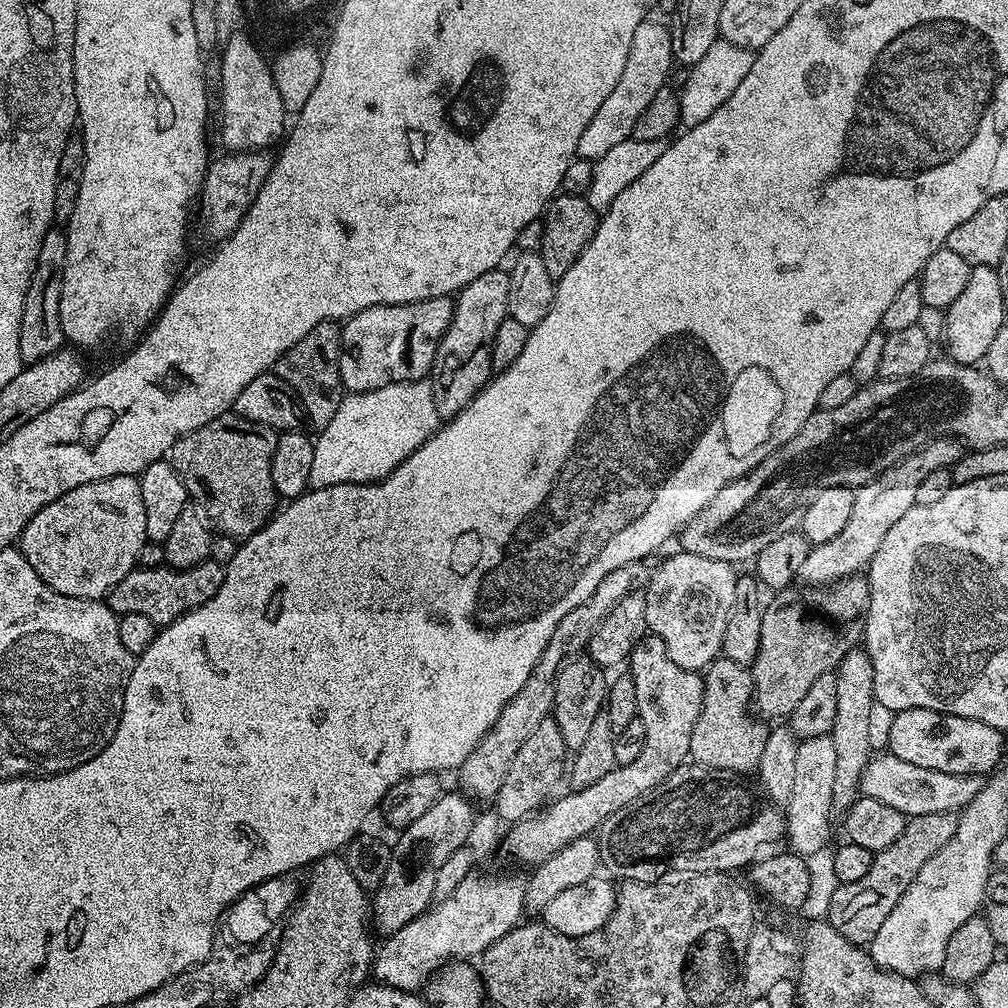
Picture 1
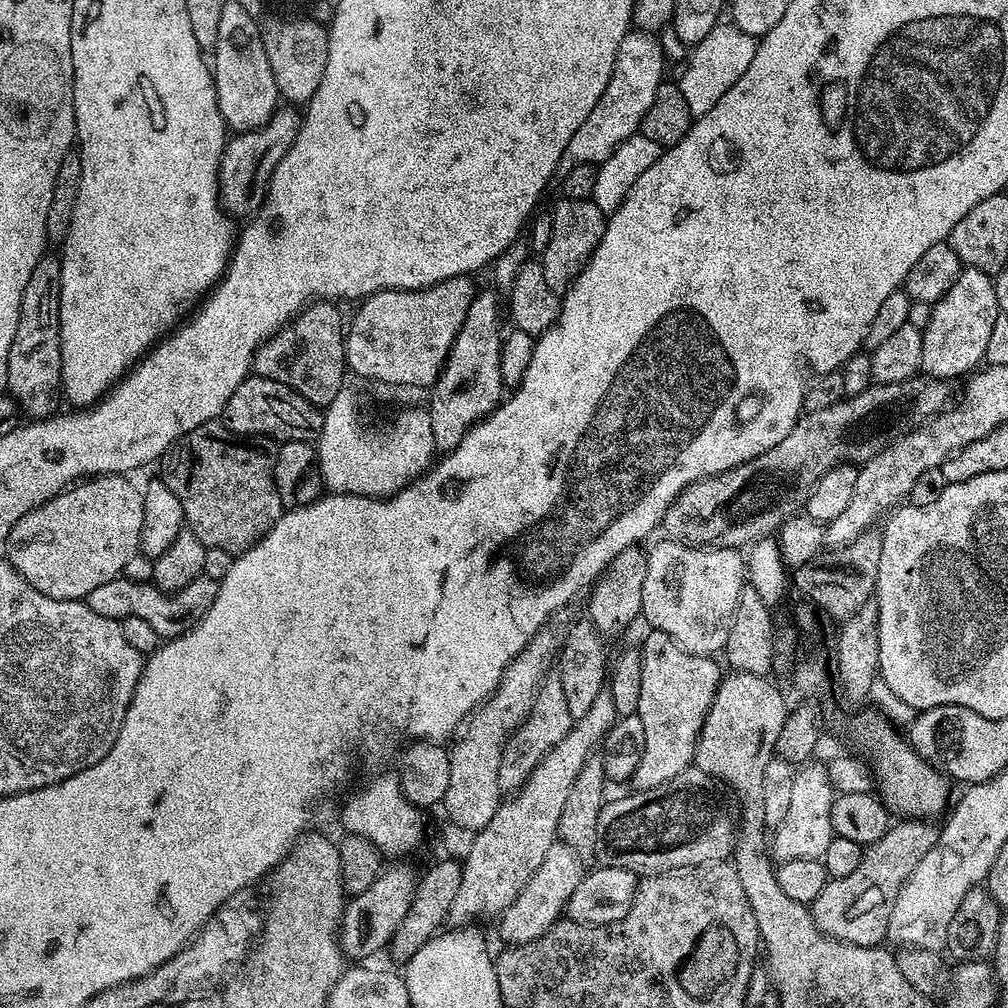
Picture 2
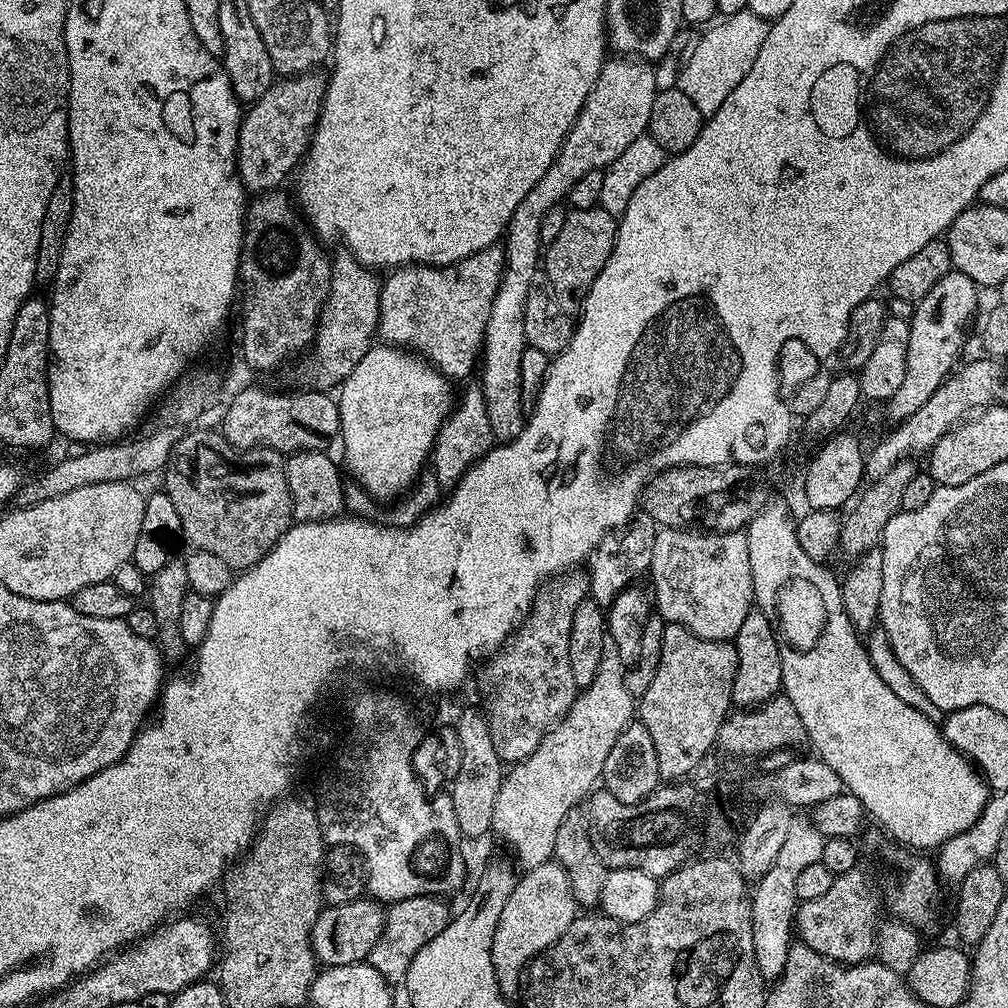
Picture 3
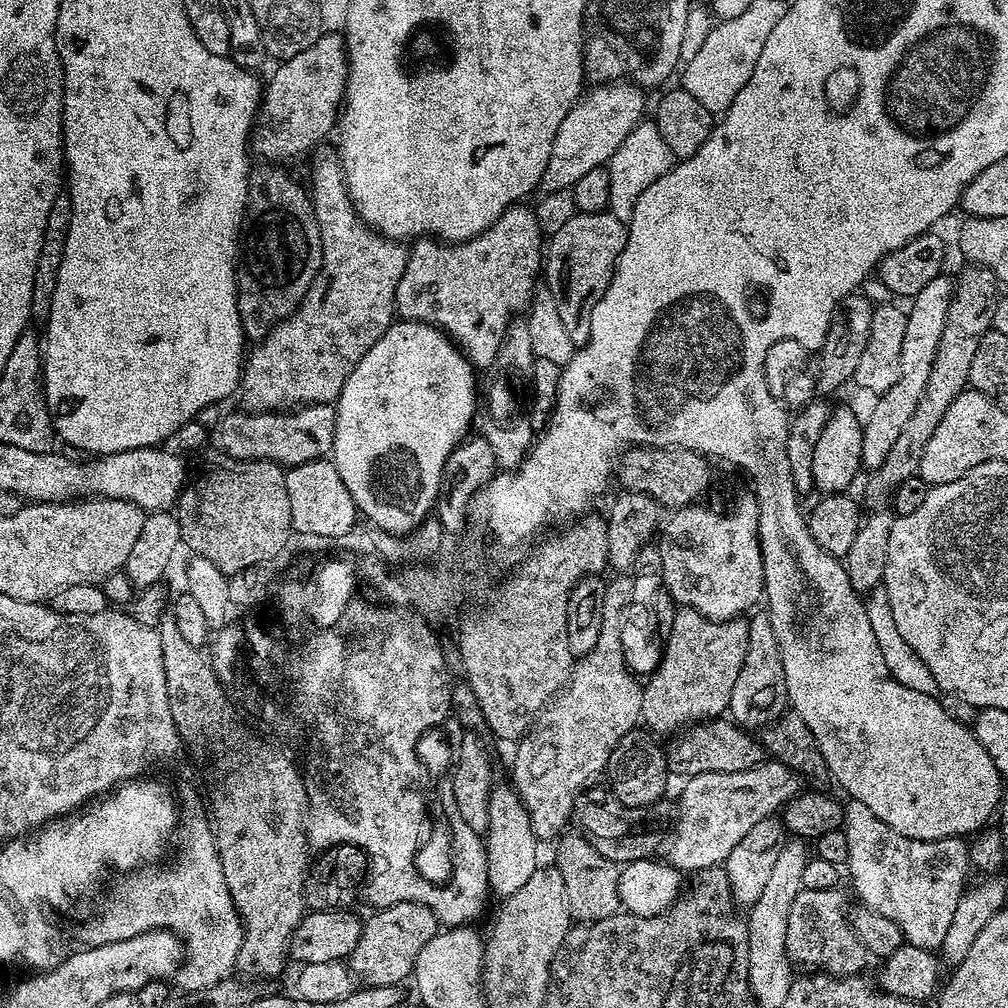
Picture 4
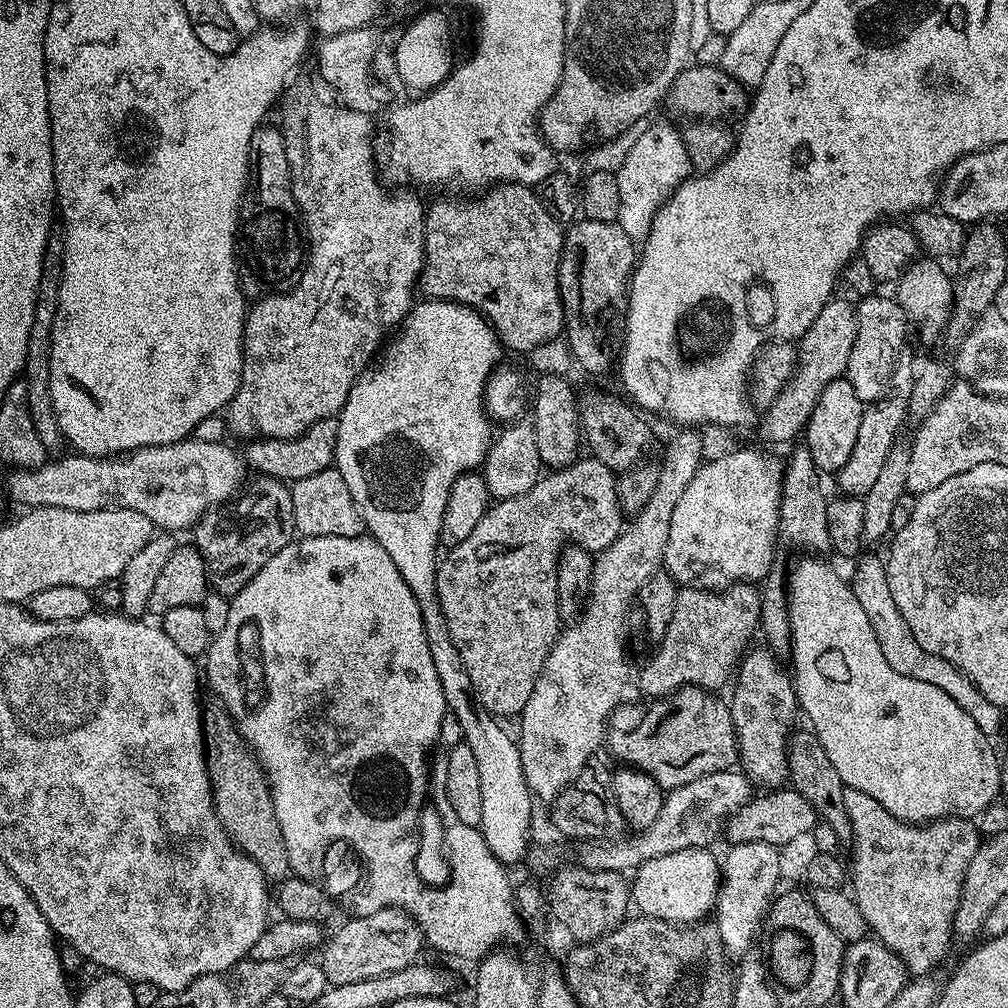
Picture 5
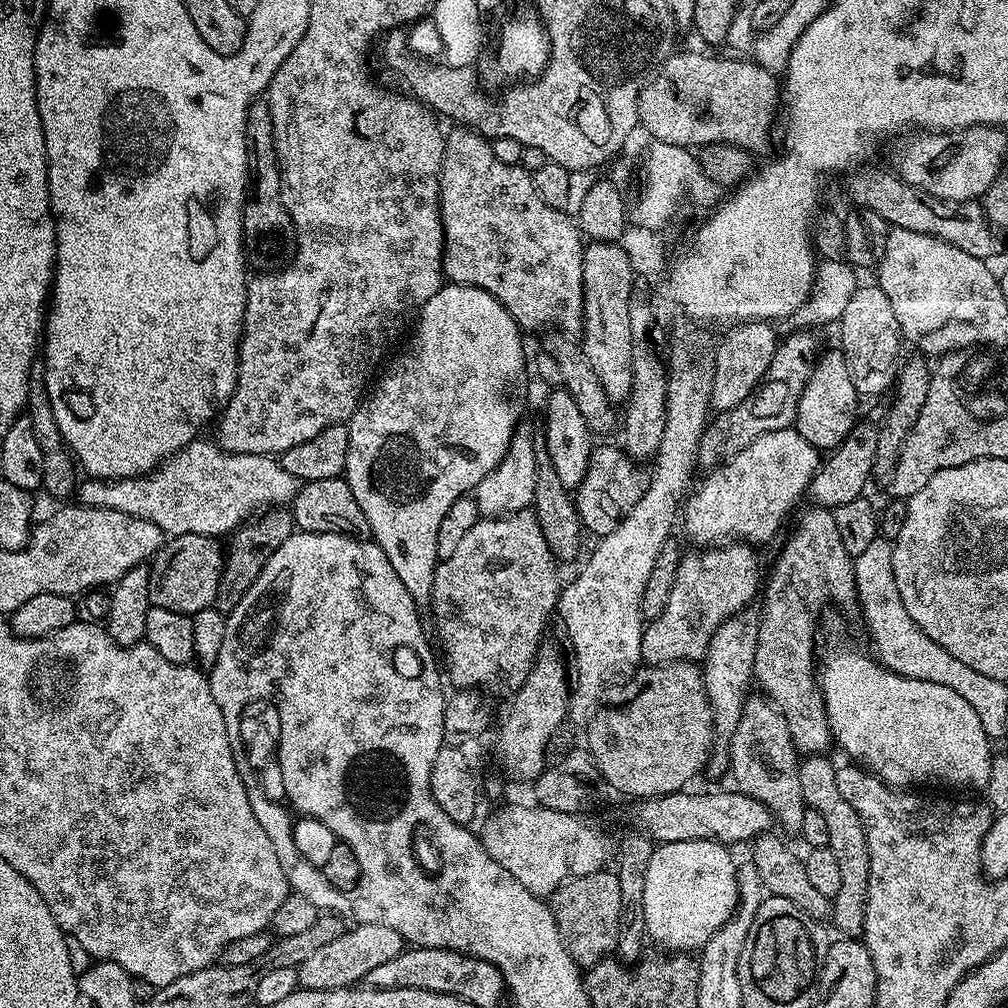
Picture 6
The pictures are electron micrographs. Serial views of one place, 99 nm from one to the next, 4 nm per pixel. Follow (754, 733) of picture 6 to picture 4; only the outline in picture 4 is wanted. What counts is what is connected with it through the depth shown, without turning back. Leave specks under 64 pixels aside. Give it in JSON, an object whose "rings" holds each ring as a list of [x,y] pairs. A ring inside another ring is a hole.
{"rings":[[[767,614],[753,615],[748,620],[748,641],[746,642],[746,658],[742,662],[742,670],[734,682],[734,690],[730,690],[730,702],[727,715],[745,730],[752,728],[767,729],[784,715],[789,707],[786,688],[786,675],[779,652],[779,639],[775,637],[774,626]]]}

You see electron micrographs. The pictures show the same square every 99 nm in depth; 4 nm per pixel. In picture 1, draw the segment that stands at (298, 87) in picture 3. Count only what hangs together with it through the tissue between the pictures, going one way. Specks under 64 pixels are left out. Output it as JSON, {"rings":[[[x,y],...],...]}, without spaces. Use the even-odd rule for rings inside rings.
{"rings":[[[271,151],[227,153],[224,157],[209,163],[204,175],[200,195],[196,200],[198,210],[198,230],[208,240],[223,242],[227,236],[232,236],[234,230],[241,224],[242,218],[249,212],[254,198],[258,198],[258,190],[266,182],[272,169],[274,156]]]}

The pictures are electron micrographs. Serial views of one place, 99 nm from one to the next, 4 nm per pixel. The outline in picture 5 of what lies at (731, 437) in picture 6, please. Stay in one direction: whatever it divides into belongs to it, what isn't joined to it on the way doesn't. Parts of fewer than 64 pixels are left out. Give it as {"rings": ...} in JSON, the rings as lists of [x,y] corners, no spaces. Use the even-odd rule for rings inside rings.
{"rings":[[[833,298],[822,306],[818,318],[810,322],[810,330],[798,341],[798,363],[791,380],[784,385],[771,404],[767,405],[760,432],[776,444],[784,444],[801,435],[826,386],[847,373],[850,350],[856,337],[856,310],[853,301]]]}

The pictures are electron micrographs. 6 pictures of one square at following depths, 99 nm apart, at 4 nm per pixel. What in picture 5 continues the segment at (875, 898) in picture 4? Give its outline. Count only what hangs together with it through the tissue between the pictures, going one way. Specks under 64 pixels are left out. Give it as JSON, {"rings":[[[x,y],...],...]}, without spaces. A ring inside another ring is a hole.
{"rings":[[[845,787],[842,794],[842,806],[846,806],[846,814],[852,823],[850,892],[862,910],[862,918],[866,918],[871,935],[898,954],[909,973],[939,969],[948,947],[954,943],[952,923],[958,910],[962,882],[966,878],[966,866],[970,866],[970,858],[974,858],[982,843],[977,825],[971,819],[958,816],[928,823],[908,823],[890,814],[869,794],[850,787]]]}

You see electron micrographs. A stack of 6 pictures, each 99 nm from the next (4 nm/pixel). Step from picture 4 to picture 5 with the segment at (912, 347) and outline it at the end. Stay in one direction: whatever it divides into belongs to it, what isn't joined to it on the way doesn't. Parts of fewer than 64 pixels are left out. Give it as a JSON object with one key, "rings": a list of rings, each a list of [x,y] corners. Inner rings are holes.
{"rings":[[[897,363],[887,392],[865,407],[862,422],[858,425],[858,439],[854,441],[850,460],[840,468],[839,472],[835,473],[834,480],[840,487],[839,491],[845,496],[862,498],[873,488],[874,481],[878,479],[878,474],[882,471],[882,466],[886,466],[886,454],[898,442],[896,434],[903,426],[904,420],[909,419],[908,403],[912,389],[912,364],[904,363]]]}

